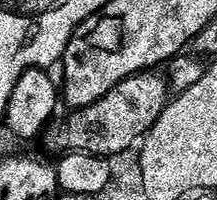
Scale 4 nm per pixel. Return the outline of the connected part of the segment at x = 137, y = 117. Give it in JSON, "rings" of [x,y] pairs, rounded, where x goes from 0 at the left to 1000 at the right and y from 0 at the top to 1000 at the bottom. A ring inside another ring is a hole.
{"rings":[[[719,360],[622,370],[562,400],[488,480],[373,550],[332,550],[318,590],[276,635],[226,645],[194,710],[253,780],[336,770],[429,770],[475,790],[530,795],[530,770],[571,770],[608,725],[622,735],[710,640],[728,580],[774,535],[783,435],[770,385],[737,390]],[[627,710],[627,715],[622,715]]]}

